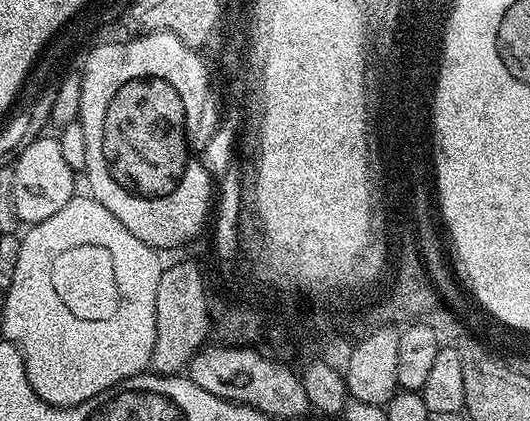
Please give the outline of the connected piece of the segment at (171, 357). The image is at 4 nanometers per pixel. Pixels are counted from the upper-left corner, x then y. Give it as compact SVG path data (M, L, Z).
M191 260L177 265L170 273L161 277L162 285L158 289L158 315L155 318L156 344L150 357L149 369L156 374L181 375L190 365L193 358L190 350L200 350L198 340L206 327L205 306L202 303L201 282L198 275L203 267Z

